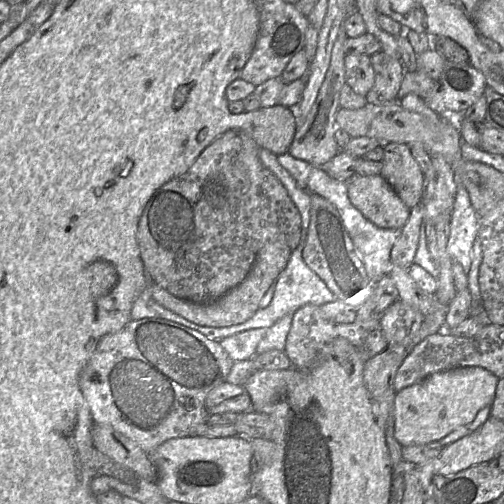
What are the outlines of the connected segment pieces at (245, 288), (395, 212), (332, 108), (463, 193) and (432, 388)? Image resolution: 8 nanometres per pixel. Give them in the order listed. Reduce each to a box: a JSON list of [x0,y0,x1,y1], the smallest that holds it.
[[151,244,292,328],[347,176,411,230],[288,23,347,167],[447,183,480,274],[392,366,498,447]]

